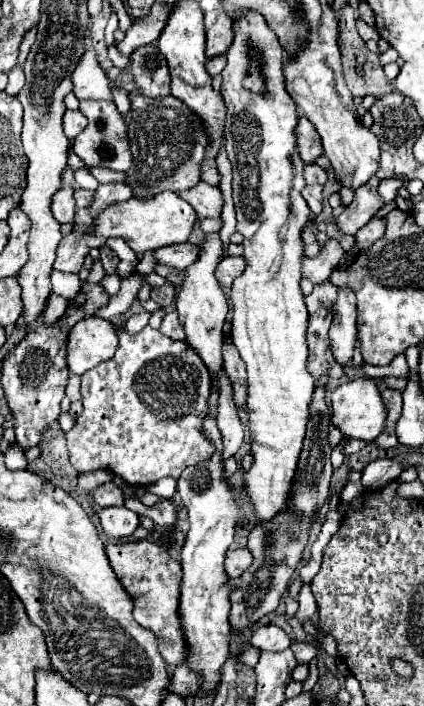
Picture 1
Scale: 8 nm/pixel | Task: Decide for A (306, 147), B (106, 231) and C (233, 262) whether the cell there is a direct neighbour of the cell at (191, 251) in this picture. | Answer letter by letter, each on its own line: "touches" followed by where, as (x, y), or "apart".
A: apart
B: touches (169, 245)
C: apart

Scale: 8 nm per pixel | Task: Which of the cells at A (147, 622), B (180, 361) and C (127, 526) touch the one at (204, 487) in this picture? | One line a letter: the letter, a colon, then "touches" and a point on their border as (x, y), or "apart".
A: touches (177, 612)
B: touches (205, 434)
C: apart

